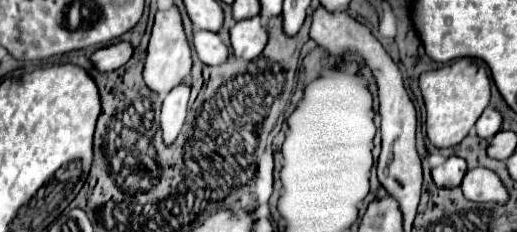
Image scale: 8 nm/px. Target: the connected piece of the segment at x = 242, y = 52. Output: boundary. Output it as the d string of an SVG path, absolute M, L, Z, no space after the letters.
M252 17L252 19L244 19L238 21L232 29L230 29L230 49L232 55L236 59L244 59L250 61L254 57L260 55L260 51L266 45L266 29L262 25L262 19Z

